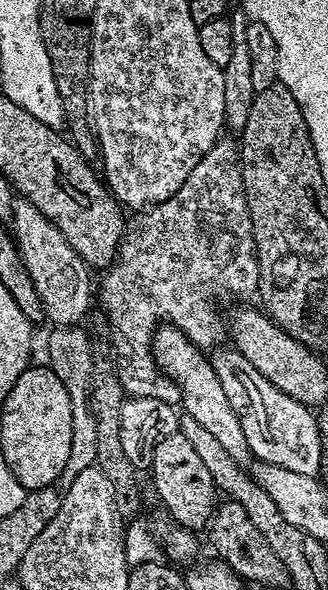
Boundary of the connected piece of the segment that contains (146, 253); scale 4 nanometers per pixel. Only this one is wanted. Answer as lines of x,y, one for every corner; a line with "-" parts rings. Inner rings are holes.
226,140
216,142
213,148
209,148
207,155
199,161
197,168
193,168
193,172
189,172
185,184
181,184
181,188
177,188
177,192
173,192
173,196
169,196
169,200
159,202
155,206
146,207
140,214
143,215
132,226
130,223
120,245
117,260
112,262
109,269
104,273
108,274
103,278
103,287
100,290
98,287
97,302
98,305
99,302
103,305
103,314
107,317
108,328
111,329
112,344
119,346
119,355
114,355
113,361
115,369
119,372
124,395
132,398
165,400
165,404
178,407
182,403
183,393
179,390
178,384
173,382
168,374
163,373
163,369
156,364
155,354
151,351
151,339
155,337
156,330
166,320
170,325
176,326
194,346
200,348
215,346
222,338
225,338
225,318
219,315
219,306
215,303
218,294
223,294
228,290
235,298
247,298
250,294
252,297
259,289
259,255
255,253
255,237
249,220
249,204
243,191
243,172
239,161
239,146
236,143
226,142

